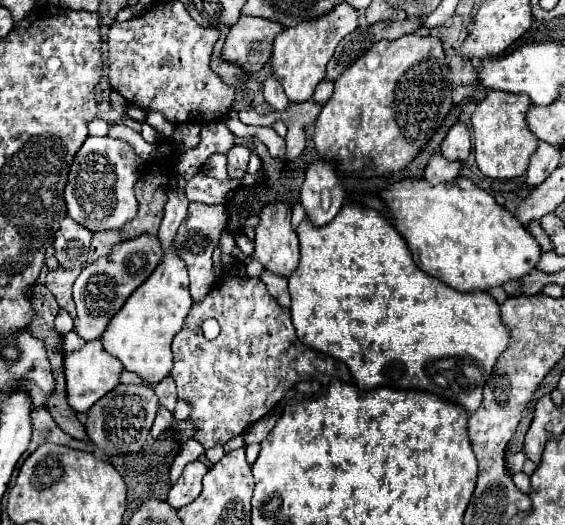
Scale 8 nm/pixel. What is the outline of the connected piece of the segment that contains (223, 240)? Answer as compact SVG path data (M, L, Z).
M224 230L220 237L221 255L231 254L234 248L235 241L233 234L228 230Z

